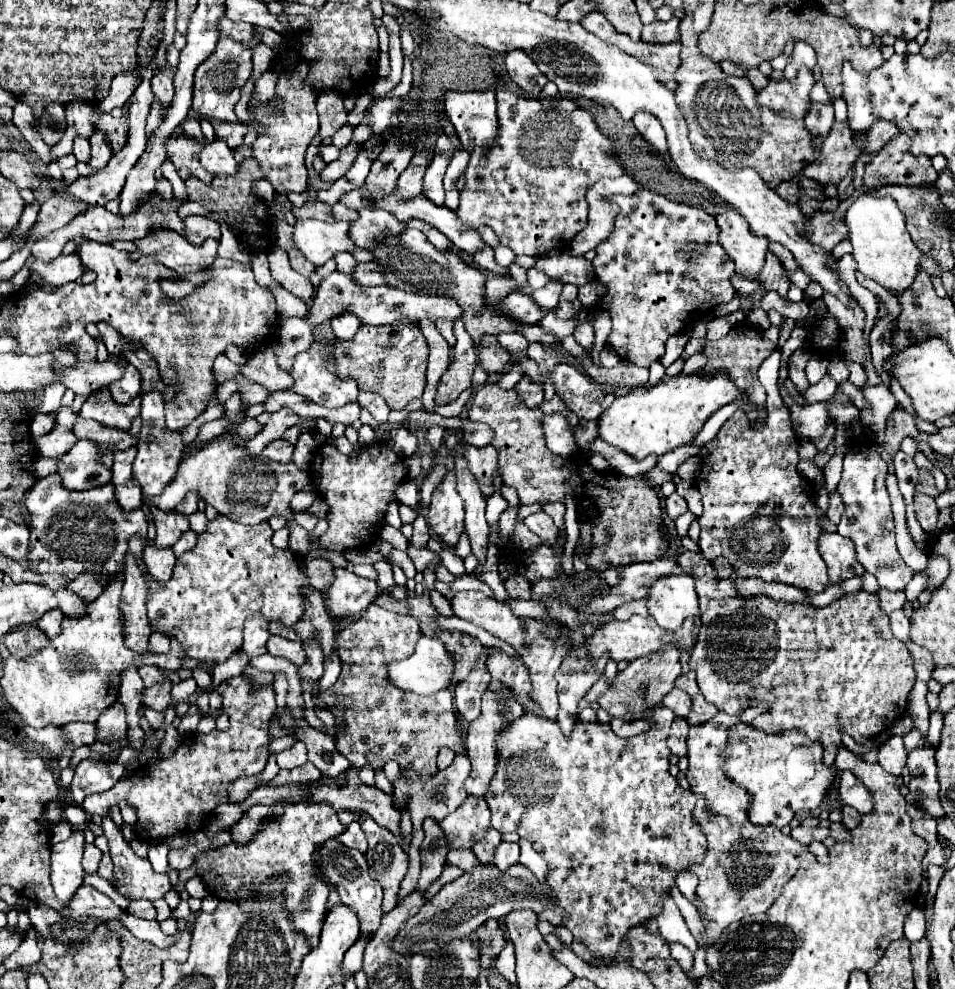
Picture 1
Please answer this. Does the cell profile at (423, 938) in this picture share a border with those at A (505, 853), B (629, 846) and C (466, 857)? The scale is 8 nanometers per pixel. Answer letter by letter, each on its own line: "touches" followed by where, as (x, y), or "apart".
A: touches (504, 870)
B: touches (550, 891)
C: touches (473, 869)

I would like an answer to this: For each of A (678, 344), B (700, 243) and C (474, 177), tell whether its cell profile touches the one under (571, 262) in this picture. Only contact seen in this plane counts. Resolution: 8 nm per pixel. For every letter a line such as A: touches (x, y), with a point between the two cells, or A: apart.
A: apart
B: touches (594, 271)
C: touches (551, 251)

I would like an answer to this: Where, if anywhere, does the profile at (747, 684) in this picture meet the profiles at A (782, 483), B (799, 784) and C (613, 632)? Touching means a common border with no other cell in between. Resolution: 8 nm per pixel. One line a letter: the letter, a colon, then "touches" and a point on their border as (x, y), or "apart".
A: touches (705, 557)
B: touches (804, 733)
C: touches (695, 640)

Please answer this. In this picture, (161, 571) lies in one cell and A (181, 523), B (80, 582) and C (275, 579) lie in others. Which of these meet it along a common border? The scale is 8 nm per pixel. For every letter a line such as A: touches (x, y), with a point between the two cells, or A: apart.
A: touches (161, 548)
B: apart
C: touches (165, 581)

